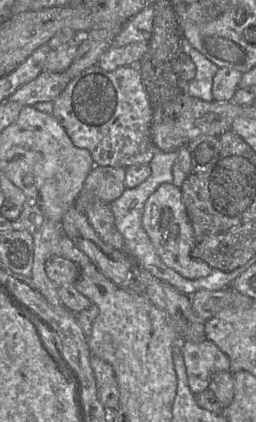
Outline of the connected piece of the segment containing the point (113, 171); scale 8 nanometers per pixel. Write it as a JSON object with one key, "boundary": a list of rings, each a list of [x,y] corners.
{"boundary":[[[94,165],[88,173],[74,206],[86,214],[89,203],[99,199],[111,204],[118,199],[125,187],[126,168]]]}

